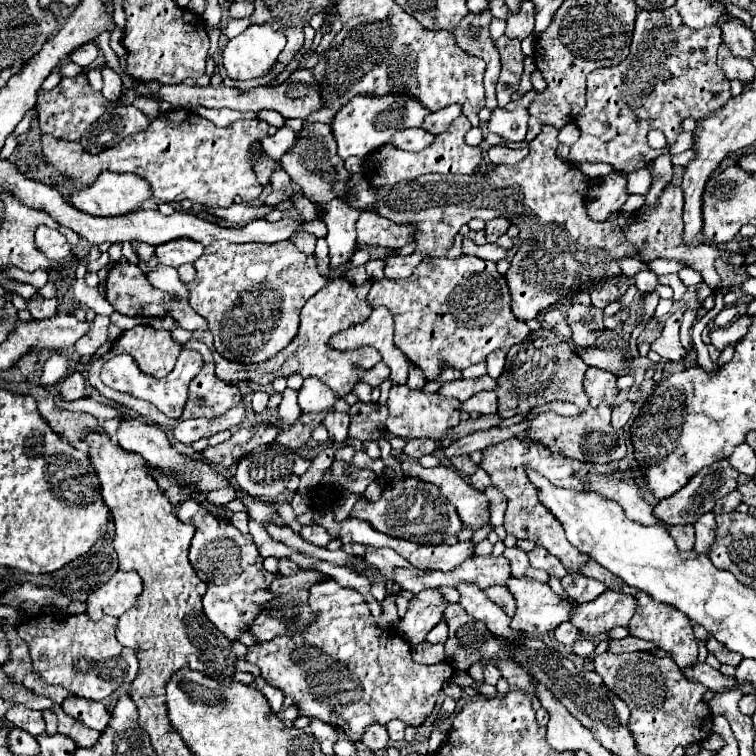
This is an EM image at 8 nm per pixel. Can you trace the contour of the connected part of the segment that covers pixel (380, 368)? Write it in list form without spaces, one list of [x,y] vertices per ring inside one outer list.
[[[384,362],[376,364],[376,368],[372,368],[372,372],[364,372],[364,382],[368,382],[374,388],[380,386],[388,378],[390,378],[390,368]]]

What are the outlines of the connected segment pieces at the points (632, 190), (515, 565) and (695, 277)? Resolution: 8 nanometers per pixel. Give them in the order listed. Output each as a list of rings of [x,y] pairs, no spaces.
[[[648,168],[630,172],[630,174],[626,174],[626,178],[628,178],[628,182],[626,182],[626,192],[628,194],[642,194],[642,196],[648,194],[648,190],[650,190],[650,178],[652,178]]]
[[[518,546],[506,548],[506,550],[504,550],[504,558],[506,558],[508,564],[510,564],[512,576],[514,576],[514,578],[524,578],[524,572],[530,568],[526,552],[524,552],[522,548],[518,548]]]
[[[684,268],[682,272],[678,272],[678,278],[682,280],[684,286],[694,286],[694,284],[702,282],[702,274],[694,268]]]

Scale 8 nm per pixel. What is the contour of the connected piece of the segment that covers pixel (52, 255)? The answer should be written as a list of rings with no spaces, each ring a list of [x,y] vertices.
[[[48,226],[36,228],[36,246],[50,258],[50,260],[66,260],[72,254],[70,242],[58,232]]]

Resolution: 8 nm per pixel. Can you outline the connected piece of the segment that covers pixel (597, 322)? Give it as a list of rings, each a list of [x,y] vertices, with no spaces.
[[[572,304],[568,308],[566,316],[568,324],[572,326],[574,332],[574,342],[578,346],[594,346],[600,334],[606,330],[604,326],[604,314],[600,308],[594,306],[584,306],[584,304]]]

